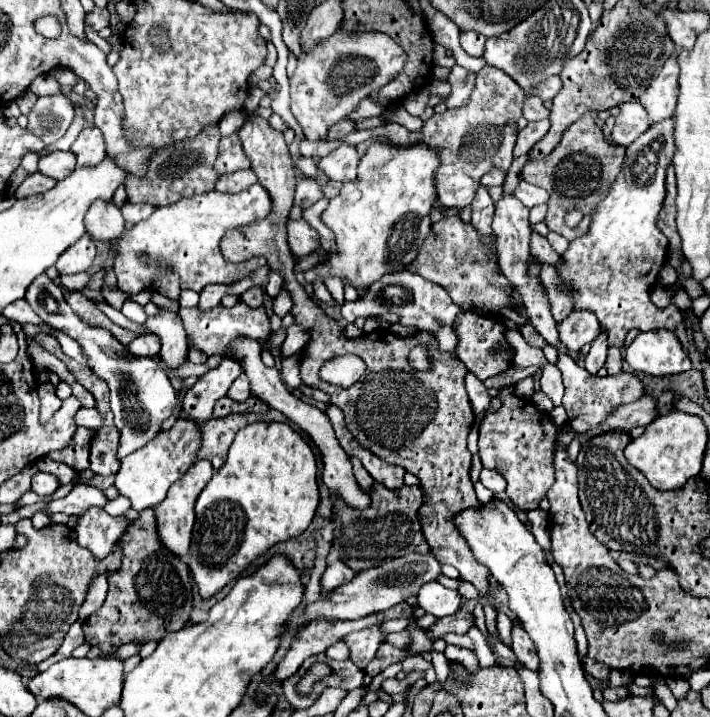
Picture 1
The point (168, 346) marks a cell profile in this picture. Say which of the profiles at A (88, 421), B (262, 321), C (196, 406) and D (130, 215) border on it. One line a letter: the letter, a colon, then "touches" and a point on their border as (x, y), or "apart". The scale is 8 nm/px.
A: apart
B: touches (184, 328)
C: apart
D: apart

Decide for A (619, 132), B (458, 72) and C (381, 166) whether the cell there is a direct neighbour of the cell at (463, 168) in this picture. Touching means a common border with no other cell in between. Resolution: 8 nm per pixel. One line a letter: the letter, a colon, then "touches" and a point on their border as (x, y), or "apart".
A: apart
B: touches (470, 95)
C: touches (437, 166)

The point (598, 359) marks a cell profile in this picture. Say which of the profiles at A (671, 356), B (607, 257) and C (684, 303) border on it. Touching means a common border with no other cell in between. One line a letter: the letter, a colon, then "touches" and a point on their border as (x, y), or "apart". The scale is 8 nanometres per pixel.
A: apart
B: touches (605, 338)
C: apart

